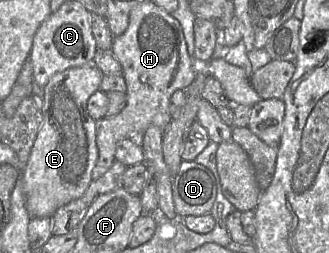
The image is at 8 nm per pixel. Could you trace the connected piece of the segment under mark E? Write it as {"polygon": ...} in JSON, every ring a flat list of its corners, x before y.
{"polygon":[[86,64,79,67,71,67,64,71,55,73,53,76,50,77,49,81,42,88,42,98,43,98,43,106,41,109,41,114,43,117,42,124,37,132,35,141,31,148,29,158,26,164,23,166,20,175,22,192,24,194,25,199,25,208,31,218,52,217,58,208,81,197,89,187,90,183,92,182,92,171,98,159,98,148,96,144,97,121,92,119,88,114,87,102,93,93,95,93,97,90,100,90,102,76,103,74,100,72,100,70,96,67,95,64]]}

